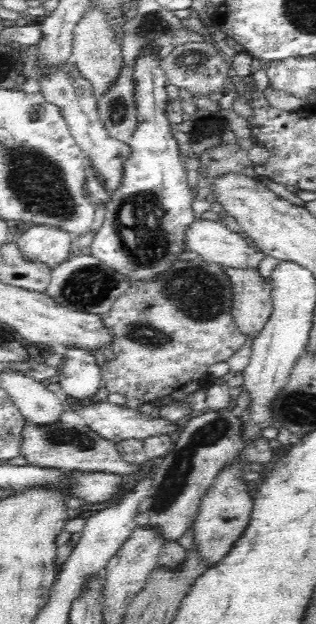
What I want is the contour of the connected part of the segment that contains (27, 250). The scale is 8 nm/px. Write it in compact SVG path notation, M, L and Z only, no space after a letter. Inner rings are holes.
M33 224L16 242L28 260L44 262L53 268L69 259L73 240L73 234L54 224Z

